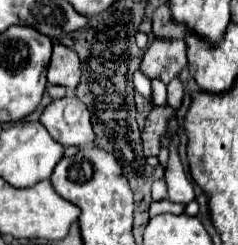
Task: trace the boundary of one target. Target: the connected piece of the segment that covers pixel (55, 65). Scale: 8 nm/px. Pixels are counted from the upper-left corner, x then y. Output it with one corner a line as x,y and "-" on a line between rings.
54,44
54,52
48,66
48,82
72,88
78,84
80,78
80,60
72,48
62,44

